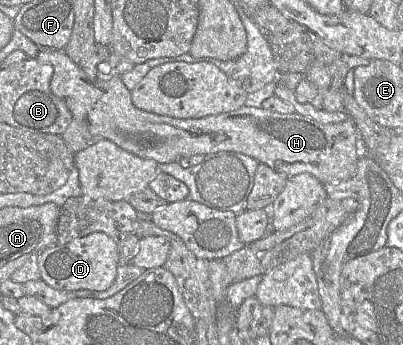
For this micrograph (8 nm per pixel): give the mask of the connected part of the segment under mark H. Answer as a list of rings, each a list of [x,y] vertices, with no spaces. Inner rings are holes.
[[[40,49],[36,59],[53,66],[50,89],[65,101],[73,119],[92,135],[109,140],[138,157],[165,164],[194,155],[234,151],[288,177],[310,173],[323,184],[339,183],[356,173],[362,150],[359,132],[350,117],[340,123],[324,124],[297,112],[282,114],[243,105],[234,111],[202,118],[174,118],[136,108],[131,91],[120,76],[107,81],[91,79],[64,50]]]

